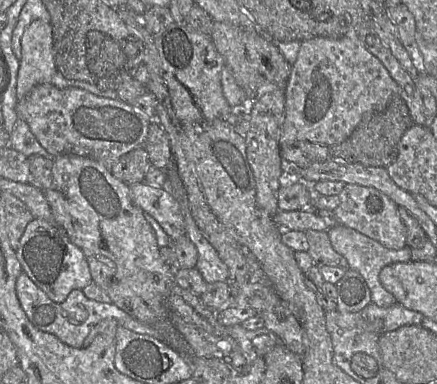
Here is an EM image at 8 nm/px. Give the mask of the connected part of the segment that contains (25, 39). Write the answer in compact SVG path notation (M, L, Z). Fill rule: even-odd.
M40 19L28 24L21 38L21 53L17 75L17 100L25 97L37 85L50 84L57 72L51 24Z

